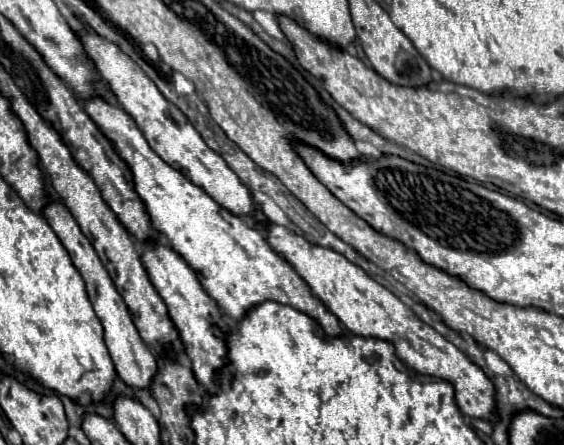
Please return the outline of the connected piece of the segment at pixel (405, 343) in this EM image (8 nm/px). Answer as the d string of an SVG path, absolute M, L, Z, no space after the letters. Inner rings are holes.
M279 225L267 227L269 245L279 251L293 269L305 279L311 291L325 303L325 307L339 317L347 331L359 337L375 337L381 341L389 341L395 347L395 355L409 369L443 379L453 385L455 403L463 415L477 419L491 419L493 411L493 383L489 377L469 361L453 343L449 343L443 335L439 335L433 327L425 325L407 305L403 305L389 289L373 281L361 267L349 263L343 255L333 249L309 245L303 237L295 235L289 229Z

